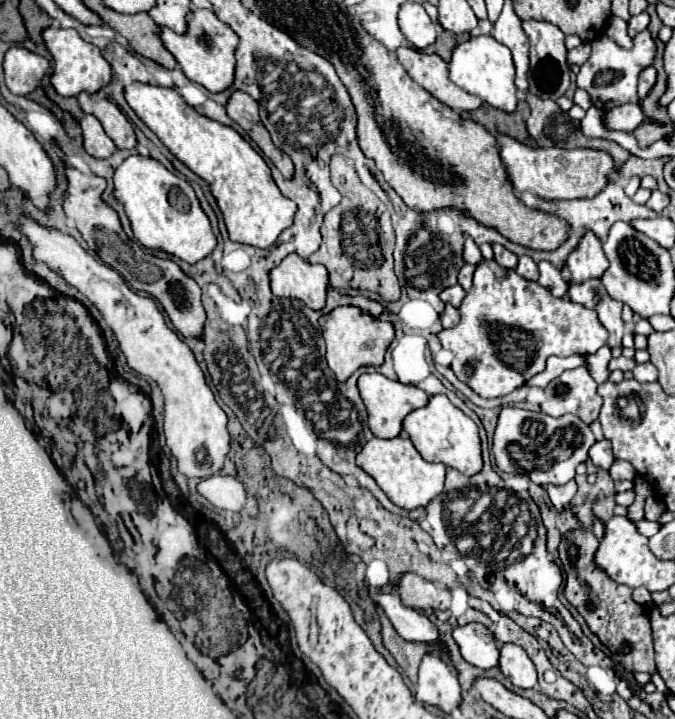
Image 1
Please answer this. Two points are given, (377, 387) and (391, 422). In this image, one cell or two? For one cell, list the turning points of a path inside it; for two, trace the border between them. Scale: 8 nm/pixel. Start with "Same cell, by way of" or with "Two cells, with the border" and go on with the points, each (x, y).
Same cell, by way of (379, 405)

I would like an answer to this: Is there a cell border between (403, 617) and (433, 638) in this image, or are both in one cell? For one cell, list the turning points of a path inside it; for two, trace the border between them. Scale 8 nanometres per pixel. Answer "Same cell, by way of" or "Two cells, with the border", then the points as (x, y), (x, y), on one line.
Same cell, by way of (418, 626)

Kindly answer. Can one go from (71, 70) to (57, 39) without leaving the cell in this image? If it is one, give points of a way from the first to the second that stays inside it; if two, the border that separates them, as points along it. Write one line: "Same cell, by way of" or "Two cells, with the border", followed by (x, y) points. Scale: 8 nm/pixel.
Same cell, by way of (60, 56)

